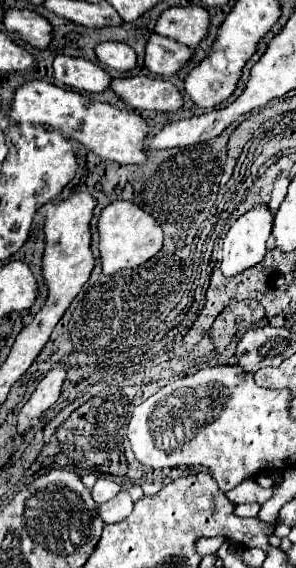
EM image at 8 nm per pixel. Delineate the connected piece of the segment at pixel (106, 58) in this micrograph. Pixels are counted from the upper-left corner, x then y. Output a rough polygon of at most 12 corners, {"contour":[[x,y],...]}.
{"contour":[[101,42],[95,56],[117,72],[135,68],[137,56],[121,42]]}

